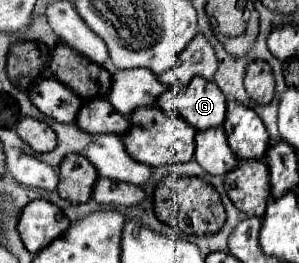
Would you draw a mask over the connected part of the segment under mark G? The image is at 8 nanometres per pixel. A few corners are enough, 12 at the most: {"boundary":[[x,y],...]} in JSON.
{"boundary":[[193,77],[157,99],[195,129],[219,127],[227,99],[215,81]]}

